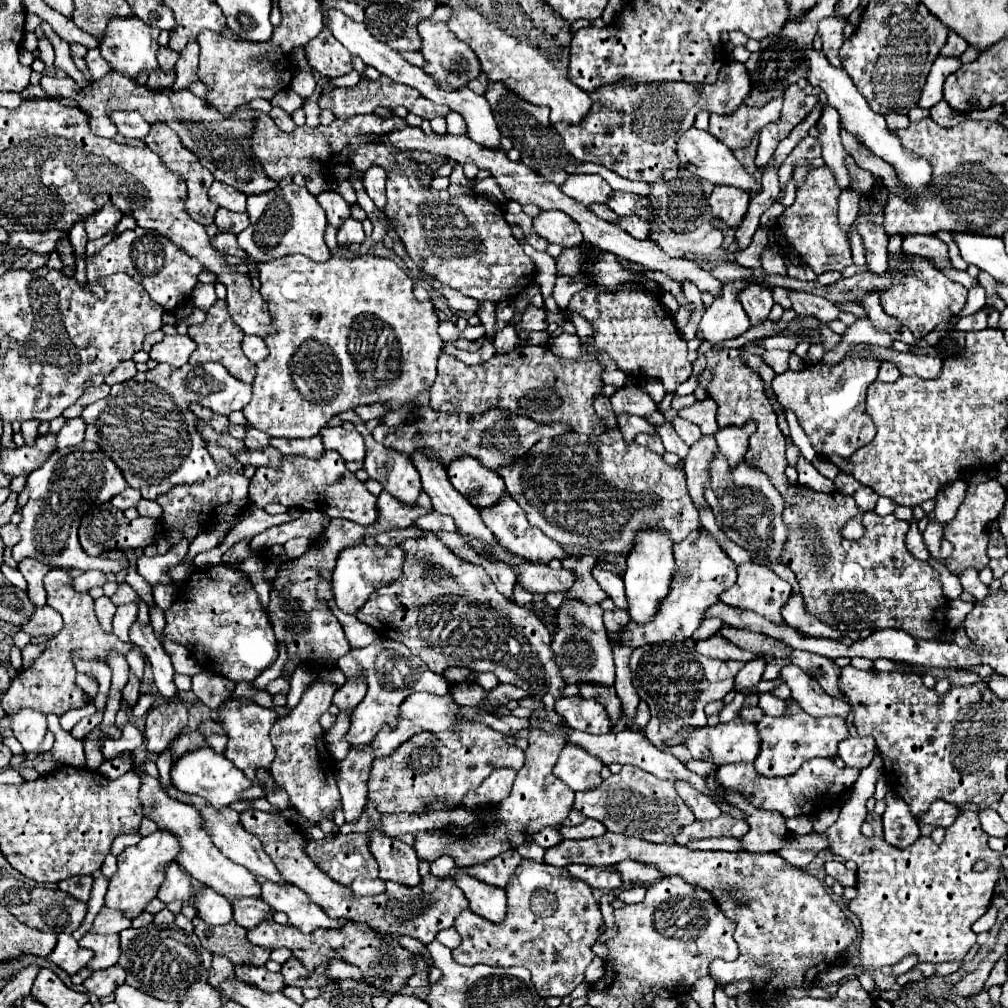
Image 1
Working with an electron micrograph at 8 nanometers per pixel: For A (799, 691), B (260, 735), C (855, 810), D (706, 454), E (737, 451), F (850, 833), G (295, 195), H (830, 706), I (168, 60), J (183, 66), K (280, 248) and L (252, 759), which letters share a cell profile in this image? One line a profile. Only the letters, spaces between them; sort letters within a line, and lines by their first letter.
A H
B L
C F
D
E
G K
I
J

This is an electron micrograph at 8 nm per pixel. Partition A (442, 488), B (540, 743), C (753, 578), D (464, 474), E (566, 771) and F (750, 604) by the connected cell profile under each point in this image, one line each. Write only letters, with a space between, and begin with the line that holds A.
A
B
C F
D
E

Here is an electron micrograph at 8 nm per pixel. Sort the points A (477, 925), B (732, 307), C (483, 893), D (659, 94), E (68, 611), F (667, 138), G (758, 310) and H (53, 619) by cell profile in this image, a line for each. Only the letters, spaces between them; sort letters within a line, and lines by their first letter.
A
B
C
D F
E
G
H

